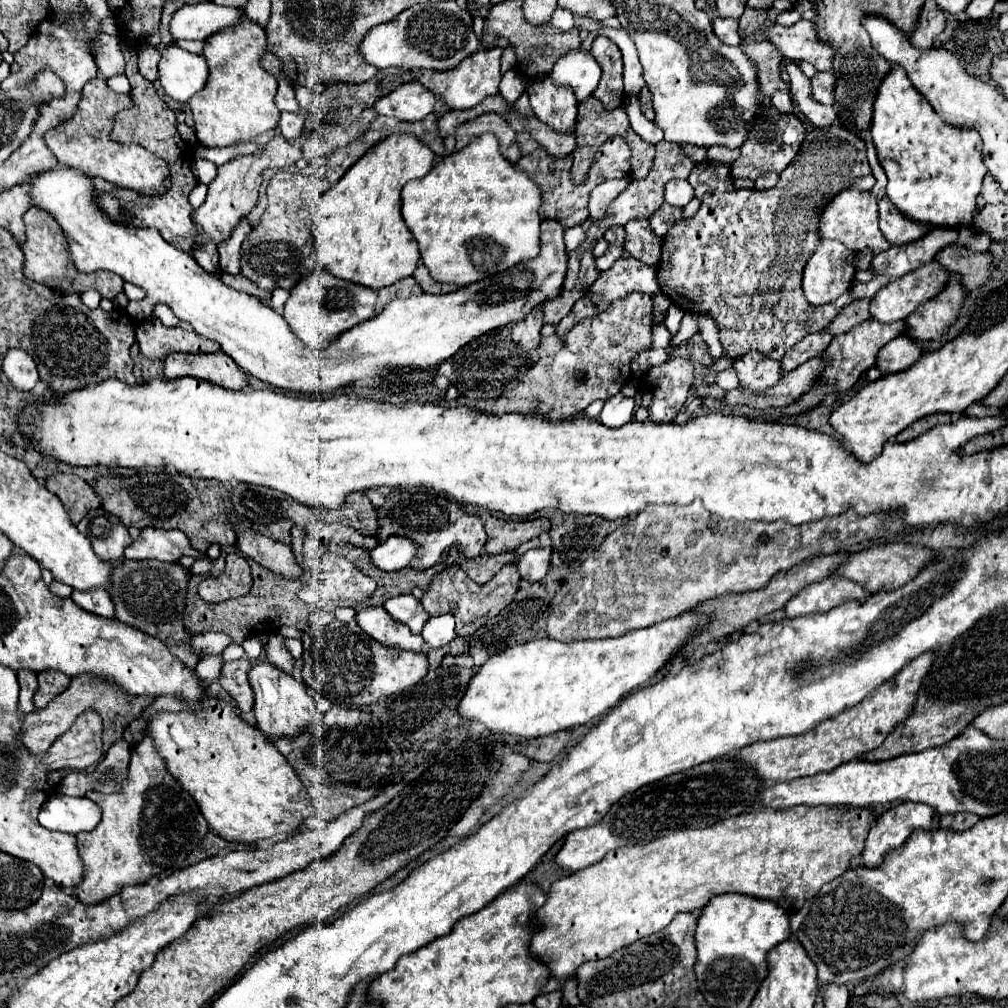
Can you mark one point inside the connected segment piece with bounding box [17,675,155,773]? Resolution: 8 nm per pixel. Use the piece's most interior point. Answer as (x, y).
(39, 729)

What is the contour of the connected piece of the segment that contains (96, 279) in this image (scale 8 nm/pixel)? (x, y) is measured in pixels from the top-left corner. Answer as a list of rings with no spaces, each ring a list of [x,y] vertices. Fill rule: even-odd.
[[[31,207],[25,213],[25,227],[27,227],[27,247],[25,243],[21,245],[23,253],[27,249],[27,261],[25,261],[25,275],[31,281],[49,285],[53,289],[59,289],[63,293],[83,293],[89,289],[99,291],[105,299],[115,299],[121,291],[123,291],[123,279],[115,273],[109,271],[95,271],[95,273],[79,273],[73,265],[71,265],[71,257],[69,257],[69,245],[67,239],[63,235],[63,229],[59,227],[59,223],[45,211],[41,211],[39,207]]]

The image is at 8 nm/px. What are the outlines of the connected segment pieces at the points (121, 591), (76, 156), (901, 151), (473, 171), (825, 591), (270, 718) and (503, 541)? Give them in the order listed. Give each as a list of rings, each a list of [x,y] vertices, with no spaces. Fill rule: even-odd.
[[[155,559],[145,561],[119,561],[113,569],[113,585],[109,589],[115,603],[115,617],[135,629],[141,629],[153,637],[159,637],[175,655],[195,669],[199,657],[187,649],[189,633],[183,629],[183,609],[187,593],[189,573],[179,563],[163,563]]]
[[[95,77],[83,87],[83,95],[75,115],[63,121],[63,125],[57,125],[55,129],[47,131],[45,143],[53,151],[57,161],[65,167],[91,173],[93,177],[103,177],[109,183],[133,189],[143,195],[163,195],[167,193],[167,185],[171,187],[169,165],[139,145],[119,145],[109,139],[115,113],[129,105],[133,105],[129,95],[119,95],[111,91],[105,79]]]
[[[893,65],[877,89],[871,135],[889,179],[887,197],[901,213],[939,227],[971,225],[977,209],[975,199],[987,175],[979,133],[943,123],[929,101],[911,85],[901,65]]]
[[[483,133],[475,137],[475,141],[465,149],[443,157],[425,177],[409,181],[403,187],[401,197],[403,219],[415,235],[421,259],[435,281],[469,285],[475,281],[483,281],[521,261],[531,261],[541,251],[539,185],[535,185],[535,181],[531,181],[527,173],[519,171],[499,153],[499,141],[497,137],[493,137],[493,133]]]
[[[833,575],[823,581],[817,581],[815,585],[807,585],[803,593],[797,593],[785,605],[785,615],[799,617],[799,615],[811,615],[811,613],[825,613],[825,611],[831,611],[833,607],[839,607],[845,601],[851,601],[851,599],[863,601],[865,597],[867,595],[861,585]]]
[[[255,659],[251,661],[249,669],[249,683],[255,693],[255,719],[257,727],[267,735],[267,737],[283,737],[283,735],[297,735],[301,733],[307,725],[321,725],[321,715],[315,711],[313,697],[307,693],[305,685],[297,681],[293,675],[277,669],[273,663],[267,659]]]
[[[485,519],[487,531],[487,553],[505,553],[517,549],[521,543],[527,543],[533,537],[539,537],[549,529],[547,519],[533,519],[533,521],[515,521],[515,519]]]

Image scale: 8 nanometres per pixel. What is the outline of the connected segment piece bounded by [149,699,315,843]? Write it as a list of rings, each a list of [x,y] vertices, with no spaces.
[[[211,699],[205,703],[203,713],[187,709],[179,713],[157,713],[149,721],[149,733],[153,735],[155,747],[165,759],[167,769],[199,803],[209,827],[227,841],[253,843],[257,839],[293,833],[305,819],[315,815],[307,787],[299,781],[295,769],[291,769],[287,759],[257,729],[241,719],[239,711],[231,703]]]

